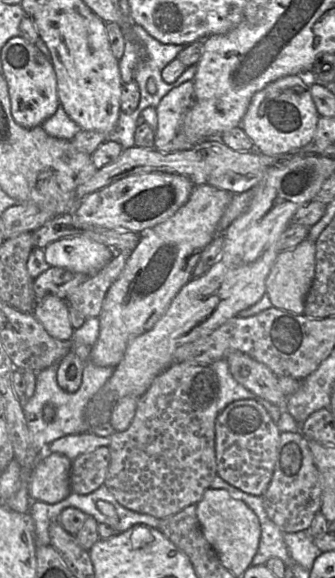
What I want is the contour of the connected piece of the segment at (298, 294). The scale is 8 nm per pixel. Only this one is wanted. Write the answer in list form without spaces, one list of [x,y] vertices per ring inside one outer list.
[[[306,238],[295,248],[279,252],[267,278],[266,293],[272,306],[295,314],[303,314],[306,296],[315,276],[316,242]]]

